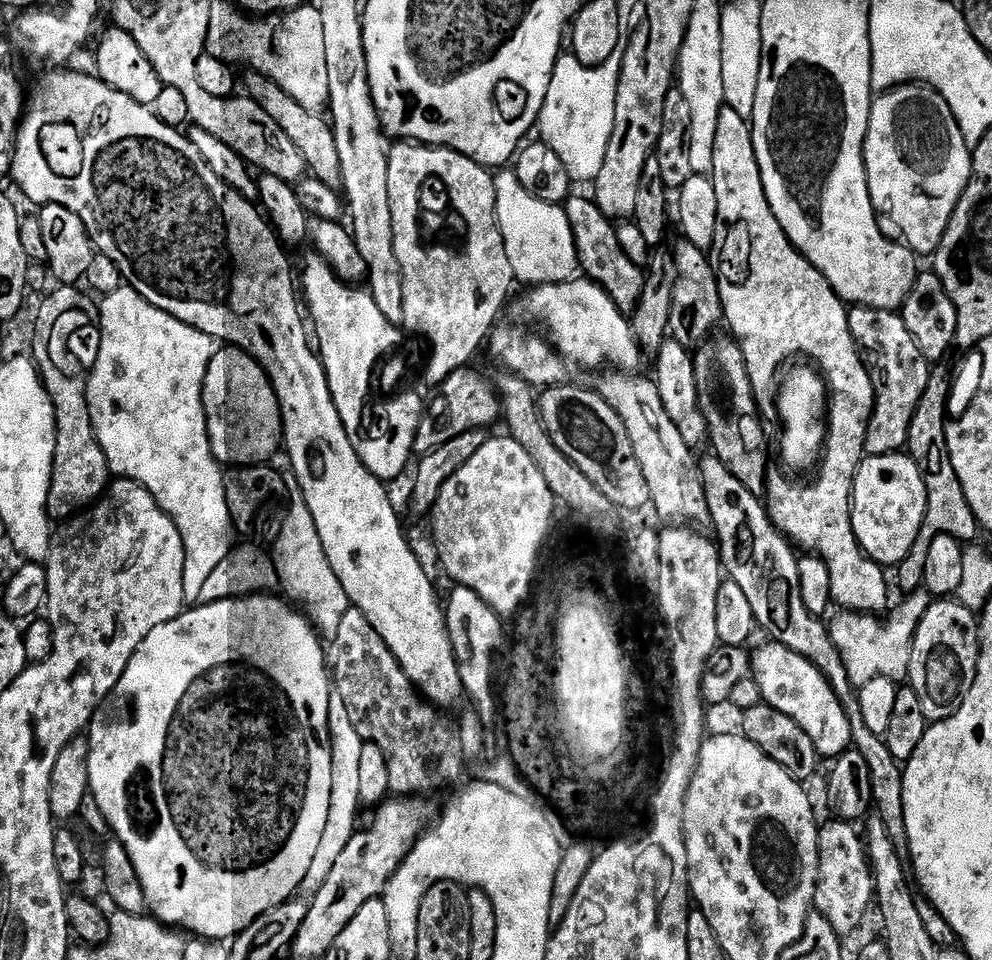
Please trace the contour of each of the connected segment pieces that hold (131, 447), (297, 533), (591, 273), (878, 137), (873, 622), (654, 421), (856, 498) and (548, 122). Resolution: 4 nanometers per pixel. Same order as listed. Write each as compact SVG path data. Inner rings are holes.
M122 286L99 301L100 349L96 365L88 373L88 409L98 442L108 459L109 469L137 480L160 504L160 509L178 526L184 547L184 603L200 604L202 585L210 573L231 554L238 540L232 527L230 506L226 502L225 473L212 453L208 419L204 413L204 379L218 351L215 339L194 326L158 310L138 290Z
M295 482L288 485L288 502L284 525L271 545L270 555L276 563L276 572L280 575L282 588L293 596L291 599L303 609L317 633L325 641L331 642L336 639L338 626L350 607L348 595L346 590L342 590L342 582L338 582L338 574L334 572L330 558L326 556L318 526L314 524L314 514L310 514L310 506L306 506L304 495Z
M569 195L562 207L566 218L570 218L570 230L576 243L576 259L583 275L606 293L625 314L636 311L642 298L645 269L626 258L626 250L622 250L618 242L616 224L596 205L595 199L584 196Z
M919 82L902 84L898 88L877 95L872 102L872 113L870 114L868 133L866 134L866 142L864 143L864 169L866 170L872 205L876 208L877 213L885 221L888 219L900 231L899 239L907 244L916 253L917 257L931 257L938 250L938 246L946 234L946 226L950 222L950 218L954 214L954 210L958 206L958 202L962 198L966 186L970 182L970 174L972 173L972 149L969 148L966 138L962 138L962 130L950 110L946 98L942 98L942 94L938 94L933 88L928 87L927 84Z
M921 590L905 595L903 599L904 601L896 609L893 607L883 617L884 621L880 621L880 618L872 614L847 610L841 611L839 613L841 616L830 620L832 641L846 666L853 686L870 682L874 678L886 675L887 672L908 672L910 670L912 640L916 637L916 627L926 614L930 596L927 591Z
M608 370L604 374L604 401L616 411L618 418L622 418L626 434L630 434L630 446L634 446L638 466L642 466L651 507L656 507L657 514L668 520L664 522L679 522L684 526L707 525L710 510L706 506L700 460L682 438L678 426L674 426L674 418L666 414L666 406L662 406L662 394L658 394L655 379L636 376L631 380L628 377L631 375L624 370Z
M903 451L891 452L885 456L865 456L860 462L860 468L856 472L856 481L852 487L852 525L854 526L854 534L860 543L860 549L865 556L870 557L875 564L881 566L899 566L904 559L910 554L910 550L914 546L914 542L918 538L918 534L922 530L922 522L926 518L926 482L922 482L922 474L918 470L918 466L913 462L911 456Z
M571 54L561 55L550 78L550 90L546 90L546 102L538 121L539 139L566 166L566 174L573 178L588 176L595 178L606 162L606 150L614 134L616 117L616 95L620 81L620 60L613 58L595 68L578 62Z

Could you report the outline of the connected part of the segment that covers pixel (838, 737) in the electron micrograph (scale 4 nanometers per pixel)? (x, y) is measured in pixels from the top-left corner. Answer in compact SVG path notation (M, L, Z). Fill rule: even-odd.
M767 643L762 645L757 652L751 653L752 670L750 676L751 679L758 682L761 701L770 705L774 710L782 710L782 714L786 714L786 718L794 718L794 722L798 722L798 726L802 726L802 730L806 730L806 734L810 734L810 742L814 742L817 757L835 758L849 751L853 747L850 718L846 714L838 694L832 689L832 684L822 674L822 670L813 660L808 660L802 653L788 648L785 644Z

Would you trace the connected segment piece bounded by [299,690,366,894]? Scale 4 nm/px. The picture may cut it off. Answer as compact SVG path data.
M335 690L330 694L330 710L328 711L328 742L332 746L332 785L330 786L330 815L326 818L326 831L322 833L322 842L314 859L310 861L310 870L306 870L306 878L301 882L299 891L314 894L326 882L334 862L338 862L342 850L346 850L346 842L358 831L356 815L362 809L359 796L361 753L366 743L354 730L354 722L350 718L350 710L346 710L346 702L342 702L342 694Z

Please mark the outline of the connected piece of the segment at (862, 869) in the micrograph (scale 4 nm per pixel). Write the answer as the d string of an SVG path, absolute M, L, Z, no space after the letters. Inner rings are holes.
M828 818L819 825L818 882L816 883L815 911L827 918L841 938L848 938L864 924L868 907L874 904L872 865L868 862L865 841L856 833L857 825L847 820Z

